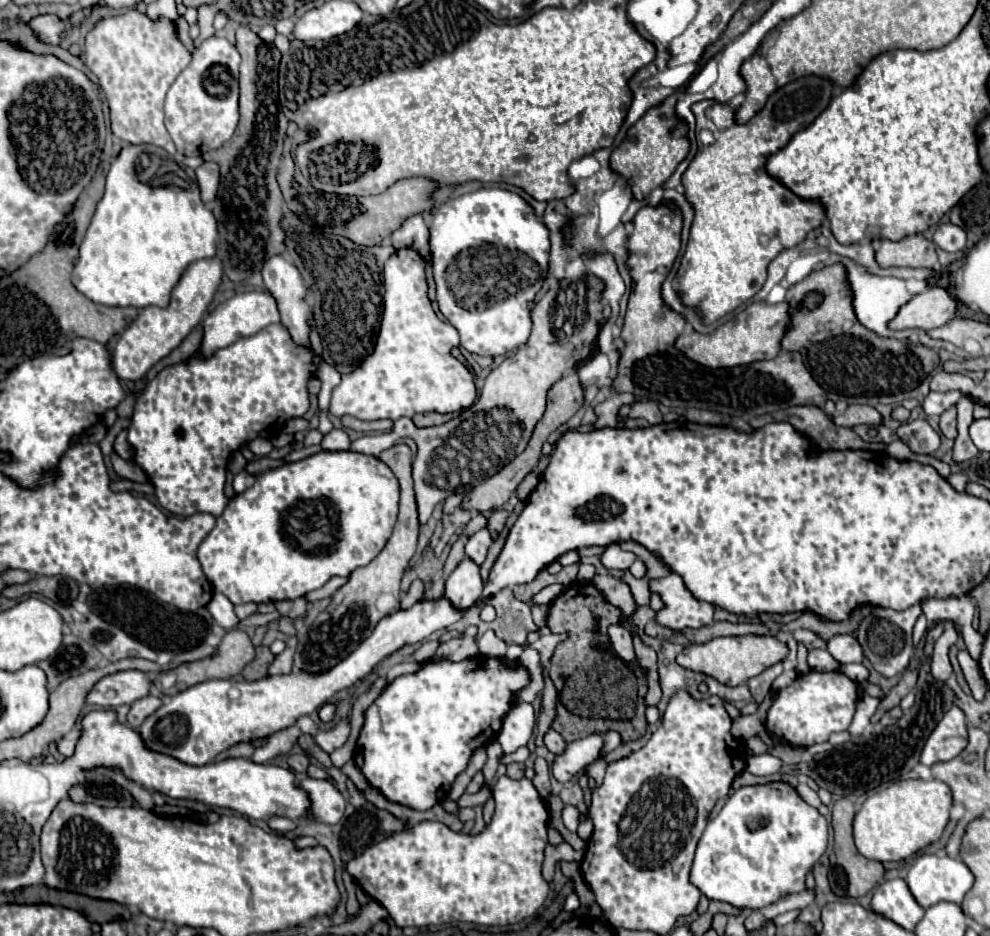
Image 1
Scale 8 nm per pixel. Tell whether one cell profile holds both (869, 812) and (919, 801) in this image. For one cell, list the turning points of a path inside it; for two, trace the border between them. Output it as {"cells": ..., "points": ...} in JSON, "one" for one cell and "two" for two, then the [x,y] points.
{"cells":"one","points":[[894,810]]}

